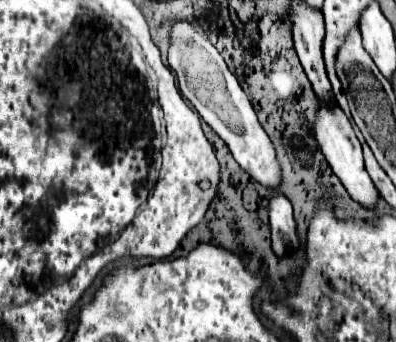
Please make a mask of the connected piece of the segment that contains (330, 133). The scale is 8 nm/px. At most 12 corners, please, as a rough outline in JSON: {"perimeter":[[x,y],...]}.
{"perimeter":[[321,104],[315,138],[349,196],[373,210],[379,192],[337,106]]}

